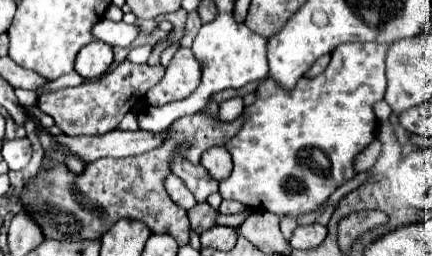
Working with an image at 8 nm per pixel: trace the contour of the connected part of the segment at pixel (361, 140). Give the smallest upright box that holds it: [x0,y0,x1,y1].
[219,41,389,217]

